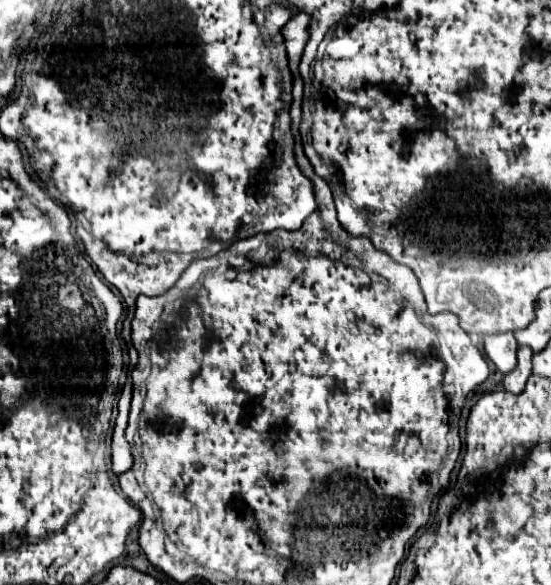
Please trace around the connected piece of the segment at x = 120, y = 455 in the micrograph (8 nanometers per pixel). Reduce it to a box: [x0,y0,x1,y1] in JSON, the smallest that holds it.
[111,397,133,475]

